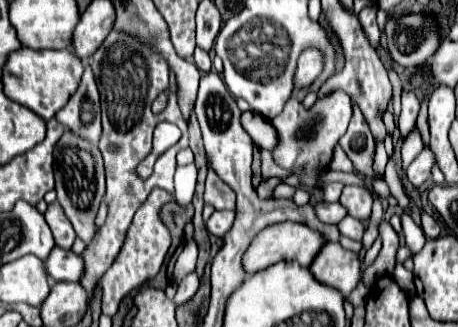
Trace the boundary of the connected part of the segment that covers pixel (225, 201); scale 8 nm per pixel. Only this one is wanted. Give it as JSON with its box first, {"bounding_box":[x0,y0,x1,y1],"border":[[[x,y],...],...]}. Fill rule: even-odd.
{"bounding_box":[203,158,236,209],"border":[[[209,158],[207,160],[207,177],[205,180],[205,190],[203,194],[204,204],[212,205],[214,209],[236,209],[236,193],[222,181],[218,181],[216,173],[209,166]]]}

